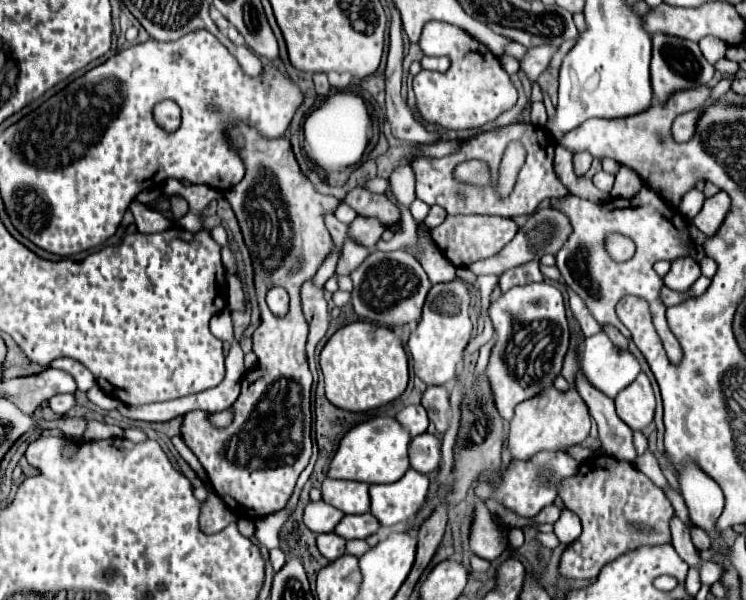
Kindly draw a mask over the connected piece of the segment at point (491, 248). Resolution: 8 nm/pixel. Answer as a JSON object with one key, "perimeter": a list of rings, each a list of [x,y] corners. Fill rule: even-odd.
{"perimeter":[[[447,215],[447,219],[431,229],[431,237],[439,251],[455,265],[455,267],[469,267],[475,261],[487,259],[497,255],[517,233],[517,225],[505,217],[491,217],[491,215]]]}

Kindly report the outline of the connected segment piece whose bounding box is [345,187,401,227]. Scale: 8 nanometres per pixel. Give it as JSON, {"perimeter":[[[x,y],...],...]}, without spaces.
{"perimeter":[[[355,187],[347,193],[345,203],[357,211],[357,215],[377,217],[385,227],[393,227],[401,219],[401,211],[393,205],[385,193],[373,193],[365,187]]]}

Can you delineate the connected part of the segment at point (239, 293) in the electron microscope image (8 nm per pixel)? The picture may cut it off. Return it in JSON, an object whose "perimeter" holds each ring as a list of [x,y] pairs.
{"perimeter":[[[227,275],[227,303],[229,303],[229,309],[243,309],[245,305],[241,281],[235,275]]]}

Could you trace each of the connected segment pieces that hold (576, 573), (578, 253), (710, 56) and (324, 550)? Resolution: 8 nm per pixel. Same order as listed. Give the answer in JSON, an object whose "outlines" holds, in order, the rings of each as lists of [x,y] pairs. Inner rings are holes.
{"outlines":[[[[597,455],[581,463],[577,475],[559,485],[559,497],[565,509],[573,511],[583,525],[581,537],[565,549],[559,561],[559,575],[567,579],[595,579],[603,565],[641,545],[663,545],[671,541],[669,519],[673,517],[671,501],[631,463]]],[[[645,185],[631,199],[609,199],[605,203],[591,203],[581,197],[567,195],[563,199],[557,199],[553,205],[557,211],[569,217],[573,227],[573,233],[557,253],[557,267],[561,271],[563,281],[585,301],[587,309],[591,311],[591,315],[597,319],[601,327],[613,325],[628,339],[631,337],[630,332],[619,321],[615,313],[615,305],[625,295],[645,297],[651,305],[653,323],[665,345],[667,357],[669,361],[679,365],[681,345],[667,325],[667,319],[665,319],[667,307],[659,295],[663,287],[663,279],[653,271],[653,263],[659,259],[671,261],[673,258],[687,255],[685,243],[691,239],[687,233],[687,219],[675,207],[671,207],[661,197],[657,197],[657,193],[653,193],[651,189],[645,189]],[[609,233],[625,235],[637,245],[637,251],[629,261],[617,263],[615,259],[611,259],[605,247],[605,239]]],[[[703,37],[703,39],[699,41],[699,47],[701,47],[701,51],[703,51],[703,57],[705,57],[711,65],[715,65],[719,59],[725,57],[725,51],[727,51],[729,45],[727,45],[725,41],[717,39],[717,37]]],[[[323,533],[323,535],[317,535],[317,547],[321,551],[323,557],[327,557],[329,561],[335,561],[339,559],[341,555],[345,555],[345,539],[343,537],[337,537],[337,533]]]]}

